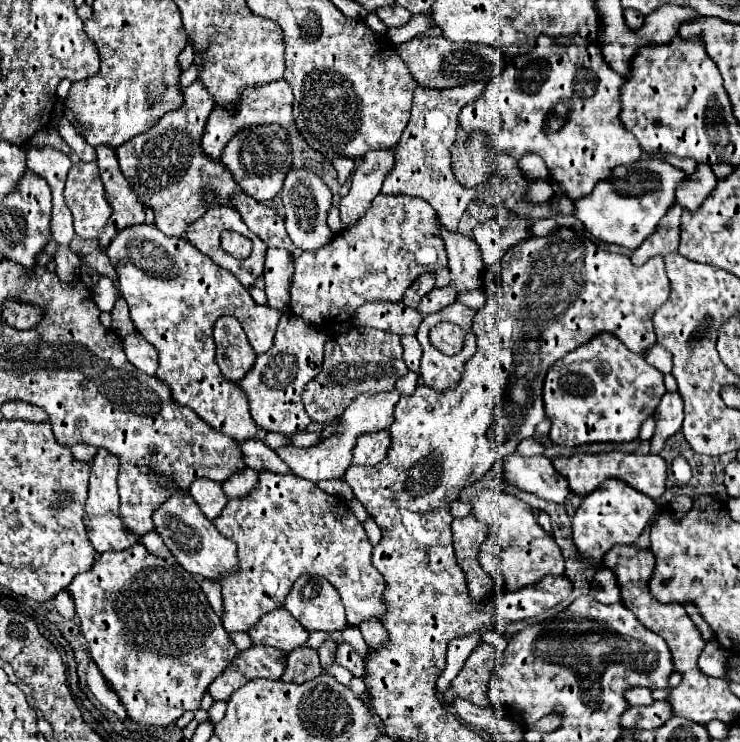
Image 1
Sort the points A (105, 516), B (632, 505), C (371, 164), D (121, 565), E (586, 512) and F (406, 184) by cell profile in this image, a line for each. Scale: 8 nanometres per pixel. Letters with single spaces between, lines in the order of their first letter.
A
B E
C
D
F

